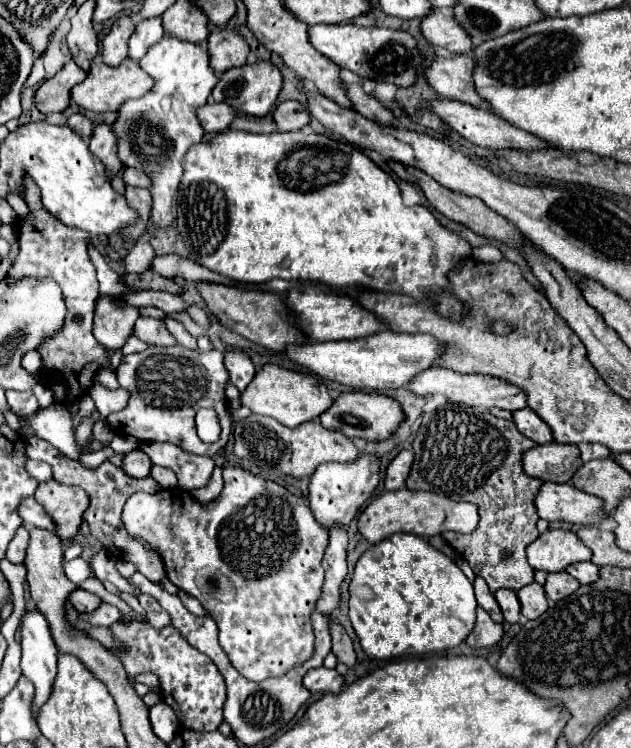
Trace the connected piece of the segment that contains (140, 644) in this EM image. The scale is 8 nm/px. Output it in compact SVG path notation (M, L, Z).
M130 620L130 622L116 622L110 626L114 640L118 642L116 650L120 654L122 666L130 678L142 672L152 672L160 678L164 702L174 708L176 718L182 728L190 730L218 730L224 722L222 708L226 700L226 686L224 678L216 664L204 656L200 650L192 648L176 628L168 626L162 630L152 628L146 620Z

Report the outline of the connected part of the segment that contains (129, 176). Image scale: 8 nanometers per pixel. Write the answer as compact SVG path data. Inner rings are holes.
M126 168L124 170L124 184L128 186L140 186L140 188L150 188L150 178L136 168Z

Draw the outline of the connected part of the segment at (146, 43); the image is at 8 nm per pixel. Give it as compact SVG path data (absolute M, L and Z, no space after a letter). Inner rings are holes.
M160 18L140 20L136 24L134 34L128 40L128 58L140 60L152 44L162 40L162 36L164 36L164 30L162 30L162 20Z

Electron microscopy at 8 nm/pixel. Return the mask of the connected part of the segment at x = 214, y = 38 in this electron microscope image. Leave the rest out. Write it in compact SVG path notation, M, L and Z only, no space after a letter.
M226 28L220 30L220 32L212 32L208 36L206 50L208 50L208 56L210 56L212 70L216 70L218 76L224 74L230 68L244 66L246 56L250 52L244 38L238 36L234 30L226 30Z

